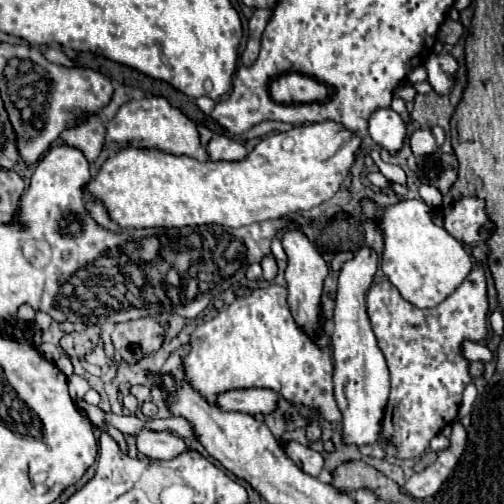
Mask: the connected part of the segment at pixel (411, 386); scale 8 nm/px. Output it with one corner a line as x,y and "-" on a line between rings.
474,260
472,272
464,278
464,282
438,306
434,308
416,308
408,304
402,294
388,280
374,284
368,292
368,316
372,322
372,330
378,338
378,344
386,356
390,370
390,398
386,416
382,422
382,440
396,448
398,458
418,458
430,444
430,440
450,424
460,408
462,392
472,382
470,376
470,360
466,360
462,352
464,340
482,342
488,336
488,292
486,292
486,272
482,262

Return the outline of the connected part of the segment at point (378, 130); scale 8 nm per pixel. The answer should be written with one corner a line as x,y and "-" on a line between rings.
380,108
370,118
370,138
390,154
398,154
406,140
406,122
392,108

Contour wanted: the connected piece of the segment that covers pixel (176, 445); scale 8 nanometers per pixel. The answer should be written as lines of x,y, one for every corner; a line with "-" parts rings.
142,428
134,438
138,452
150,460
172,460
186,450
184,440
172,432
154,432

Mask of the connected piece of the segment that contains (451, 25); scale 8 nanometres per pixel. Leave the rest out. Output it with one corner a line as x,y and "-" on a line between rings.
450,18
440,26
440,32
438,32
438,36
440,36
440,40
442,40
444,44
456,44
458,38
460,38
460,34
462,34
460,22
454,22
454,20
450,20

